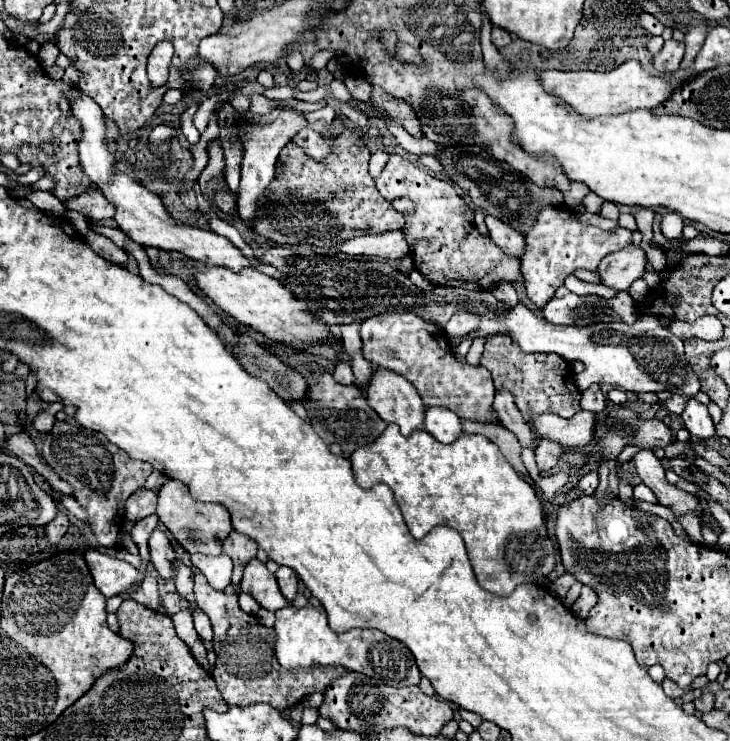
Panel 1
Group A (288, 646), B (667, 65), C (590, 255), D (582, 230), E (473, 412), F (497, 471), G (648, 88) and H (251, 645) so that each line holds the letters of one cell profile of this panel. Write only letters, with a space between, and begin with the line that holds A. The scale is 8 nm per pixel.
A
B
C D
E
F
G
H

